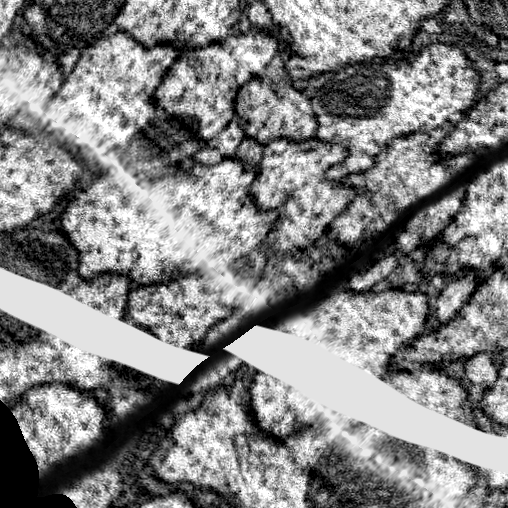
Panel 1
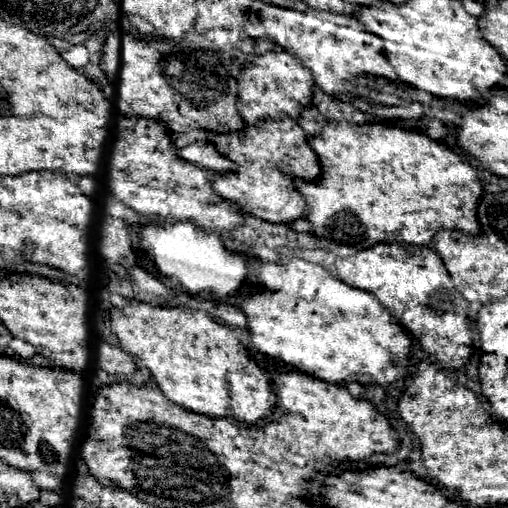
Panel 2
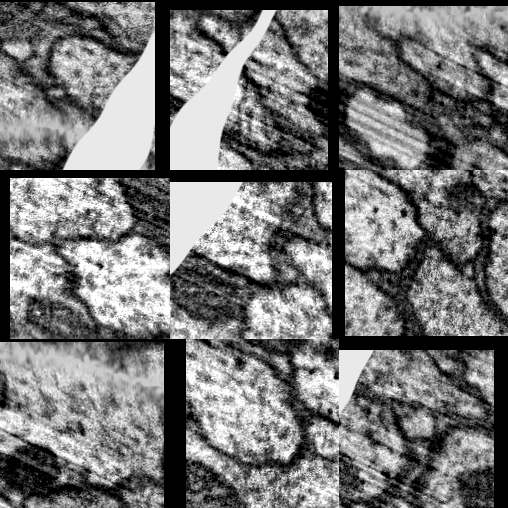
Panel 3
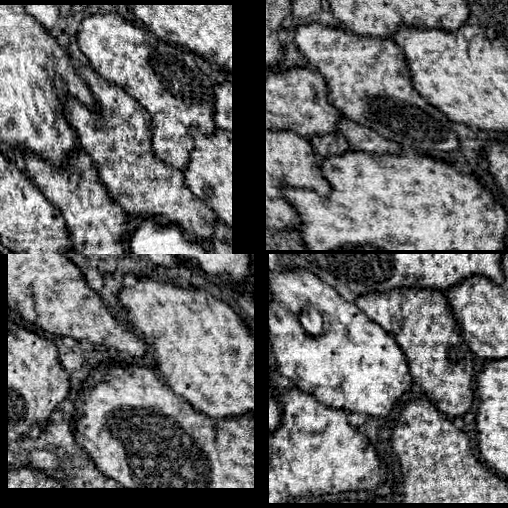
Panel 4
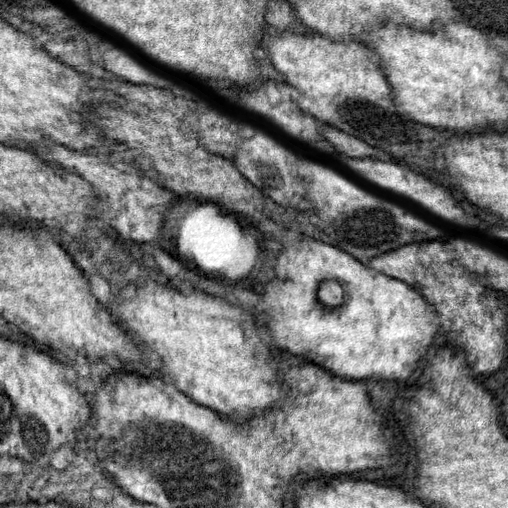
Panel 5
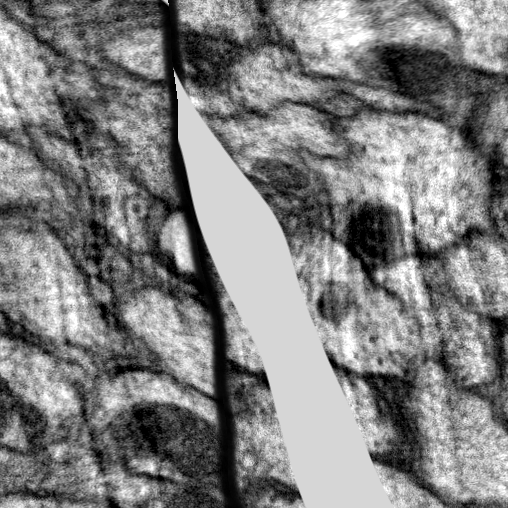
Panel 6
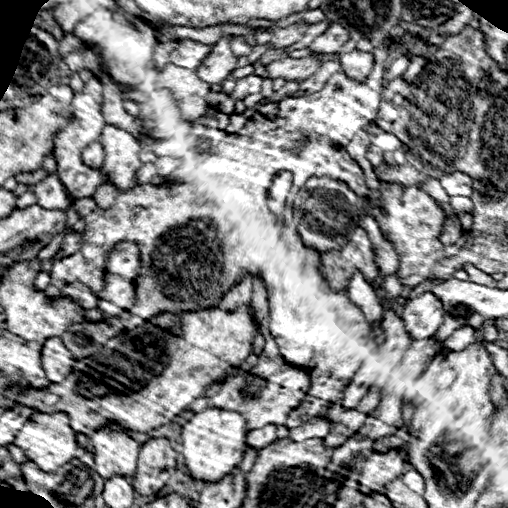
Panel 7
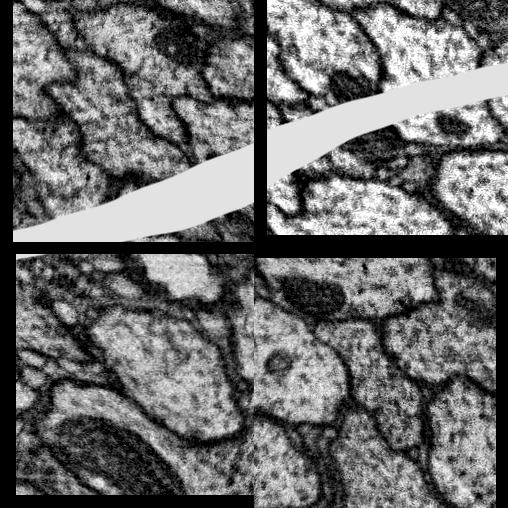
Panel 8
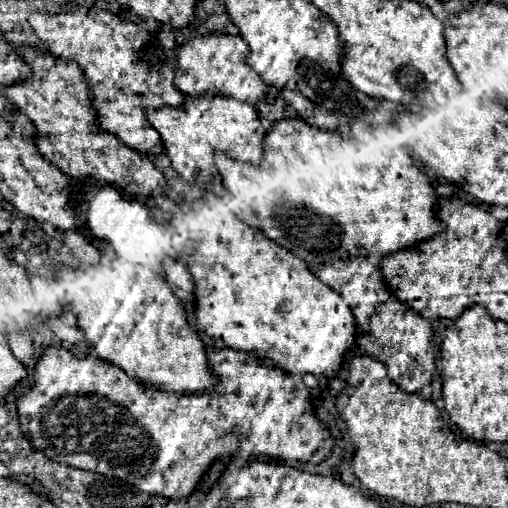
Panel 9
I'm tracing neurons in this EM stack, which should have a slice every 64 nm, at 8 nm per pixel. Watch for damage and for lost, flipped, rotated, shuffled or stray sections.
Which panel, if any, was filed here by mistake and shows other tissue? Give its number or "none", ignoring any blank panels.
7

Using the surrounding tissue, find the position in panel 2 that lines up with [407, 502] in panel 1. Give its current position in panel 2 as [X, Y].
[152, 502]

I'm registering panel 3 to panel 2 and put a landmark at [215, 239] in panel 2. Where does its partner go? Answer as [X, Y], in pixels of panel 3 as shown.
[420, 120]

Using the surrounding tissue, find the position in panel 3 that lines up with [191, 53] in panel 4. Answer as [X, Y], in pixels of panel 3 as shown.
[206, 263]

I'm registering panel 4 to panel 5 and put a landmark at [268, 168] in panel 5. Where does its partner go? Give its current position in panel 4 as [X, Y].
[209, 181]

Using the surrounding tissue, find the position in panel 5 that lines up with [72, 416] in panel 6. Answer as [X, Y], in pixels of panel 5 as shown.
[68, 421]

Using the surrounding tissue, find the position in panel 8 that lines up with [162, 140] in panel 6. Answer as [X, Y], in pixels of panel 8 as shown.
[126, 123]

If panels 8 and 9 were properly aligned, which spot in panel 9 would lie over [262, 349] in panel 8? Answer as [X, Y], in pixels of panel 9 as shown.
[264, 293]

